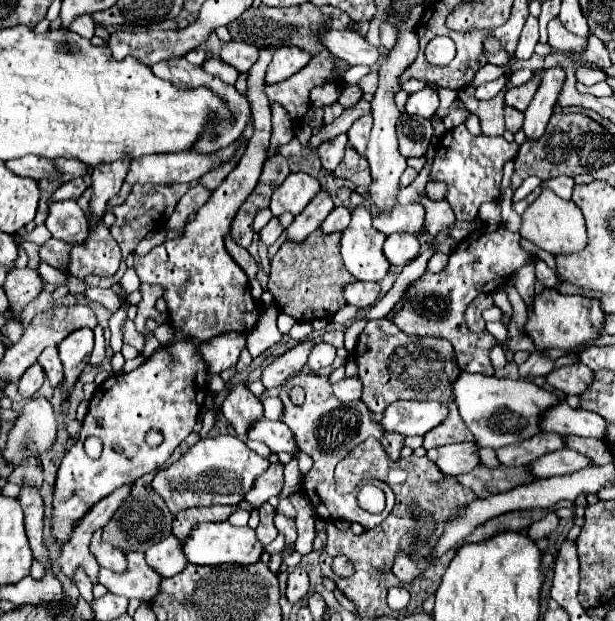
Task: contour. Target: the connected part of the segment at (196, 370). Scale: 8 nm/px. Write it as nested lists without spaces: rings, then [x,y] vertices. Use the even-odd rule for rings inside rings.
[[[262,49],[260,59],[248,71],[246,95],[252,105],[254,135],[236,169],[228,173],[222,185],[210,195],[208,203],[196,211],[196,217],[188,221],[182,237],[164,241],[144,257],[134,255],[134,269],[140,281],[160,285],[164,289],[164,301],[168,305],[174,341],[170,345],[158,347],[154,355],[148,357],[138,369],[110,377],[96,387],[90,399],[88,415],[84,417],[80,437],[64,455],[54,485],[50,531],[58,547],[62,547],[72,537],[76,523],[90,511],[90,507],[94,507],[100,499],[124,483],[132,483],[142,475],[164,467],[174,449],[192,433],[208,387],[208,367],[198,351],[198,345],[224,333],[248,333],[262,317],[262,305],[252,297],[246,273],[224,247],[224,235],[230,231],[230,223],[238,207],[256,187],[256,179],[260,177],[262,165],[266,161],[272,125],[270,101],[264,93],[264,75],[268,63],[272,61],[272,53],[274,49]],[[150,429],[158,429],[164,437],[158,447],[150,447],[146,443]],[[88,435],[102,439],[104,451],[100,459],[86,457],[82,445]],[[116,445],[120,451],[114,449]]]

